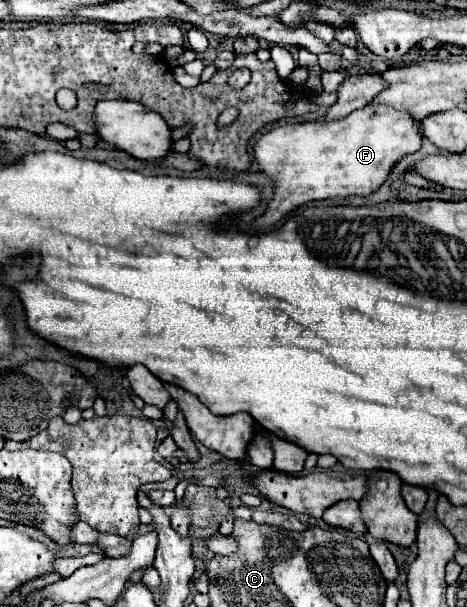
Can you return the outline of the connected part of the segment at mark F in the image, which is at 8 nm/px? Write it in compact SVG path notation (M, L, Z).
M365 107L327 125L291 123L273 127L255 141L253 157L257 169L273 181L275 193L269 209L257 217L251 227L271 227L309 201L369 195L387 179L391 167L403 155L419 147L421 131L409 113L387 107L379 107L377 111Z

